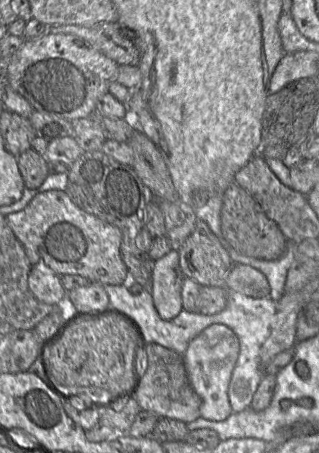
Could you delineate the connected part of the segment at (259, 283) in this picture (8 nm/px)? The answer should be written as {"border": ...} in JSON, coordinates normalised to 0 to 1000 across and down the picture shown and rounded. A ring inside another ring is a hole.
{"border":[[[734,583],[712,609],[708,636],[799,660],[846,653],[846,629],[834,609],[765,583]]]}

